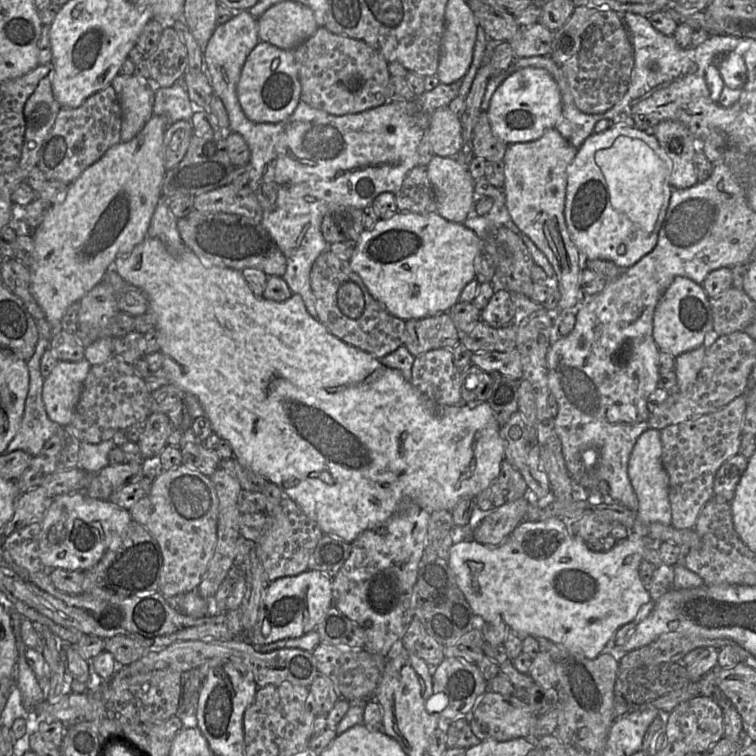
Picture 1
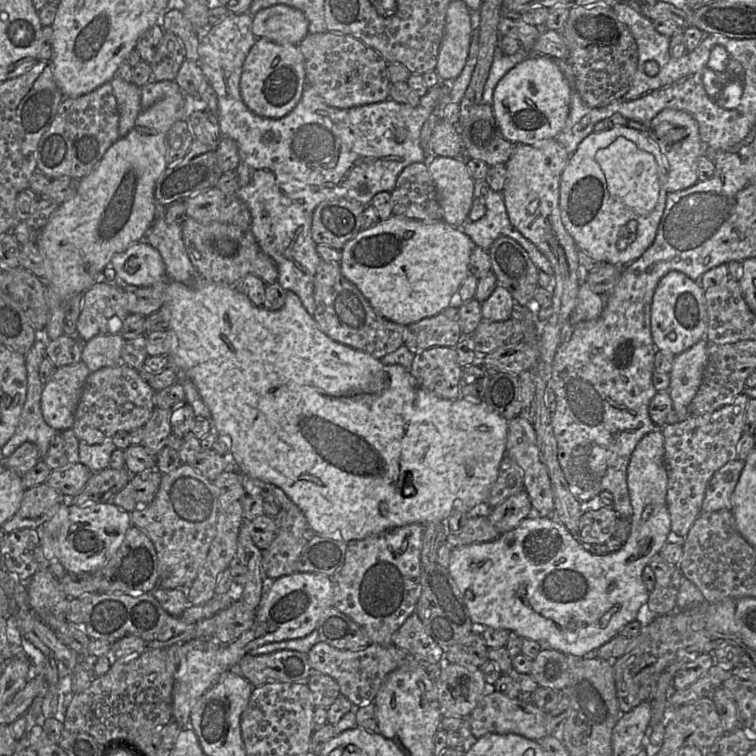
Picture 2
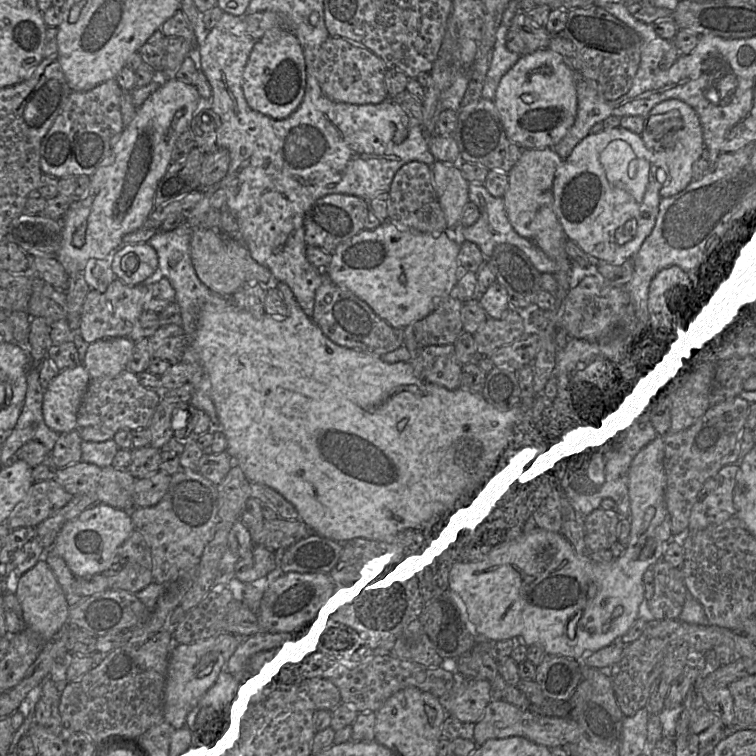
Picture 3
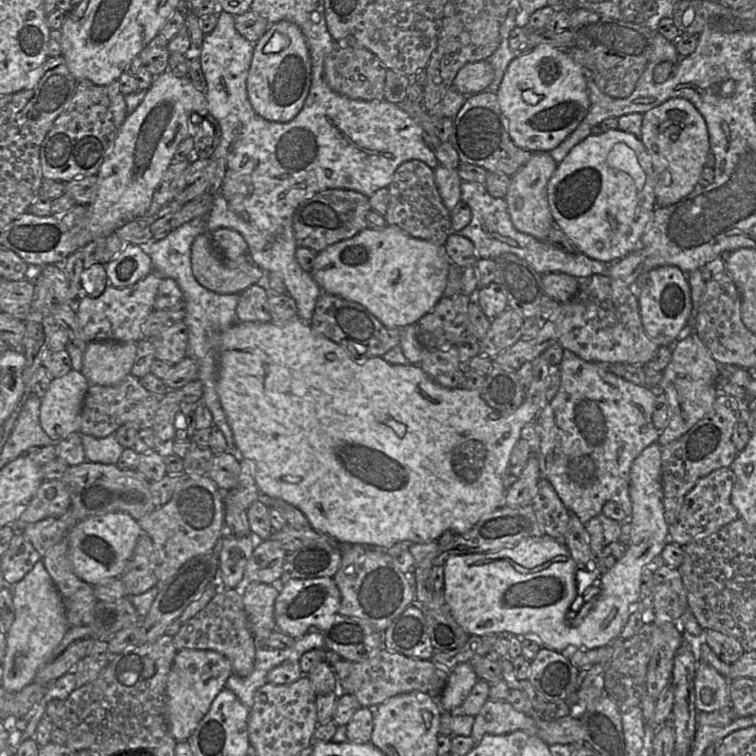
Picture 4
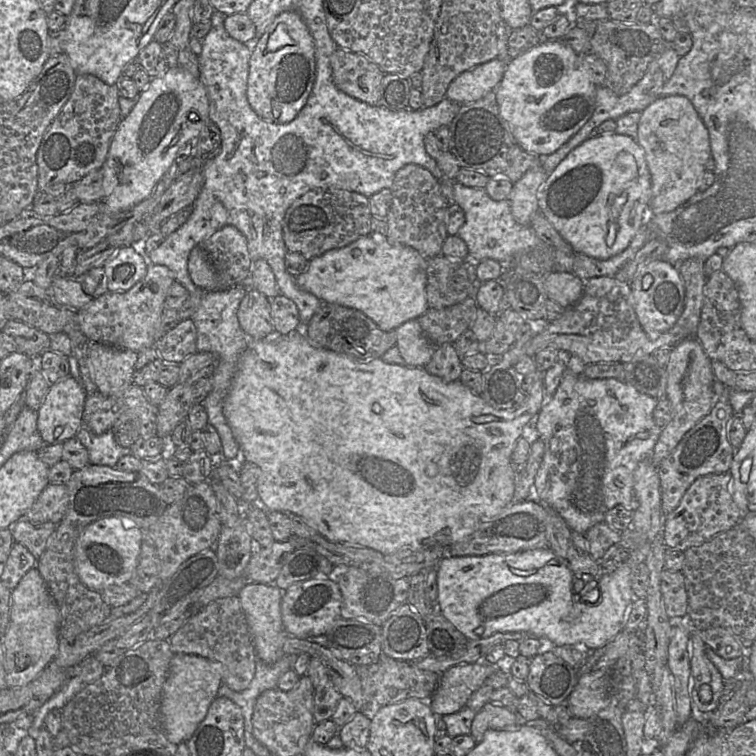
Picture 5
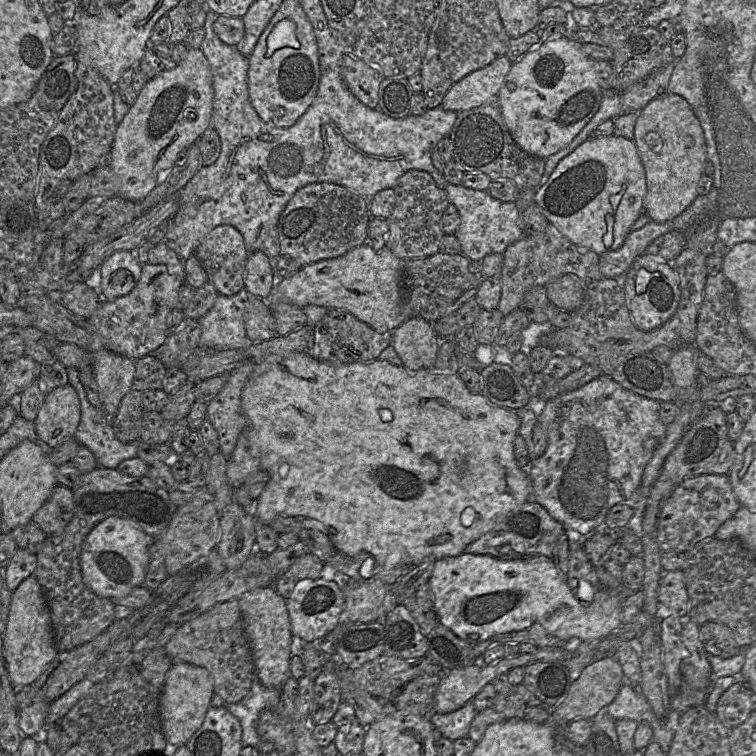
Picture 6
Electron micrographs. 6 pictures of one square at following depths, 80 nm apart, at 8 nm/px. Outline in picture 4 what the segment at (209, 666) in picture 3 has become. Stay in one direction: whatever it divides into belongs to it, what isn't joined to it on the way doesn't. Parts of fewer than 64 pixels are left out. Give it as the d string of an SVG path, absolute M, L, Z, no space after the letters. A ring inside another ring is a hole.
M182 649L176 652L166 683L165 713L167 733L177 743L191 736L231 674L231 662L216 651Z

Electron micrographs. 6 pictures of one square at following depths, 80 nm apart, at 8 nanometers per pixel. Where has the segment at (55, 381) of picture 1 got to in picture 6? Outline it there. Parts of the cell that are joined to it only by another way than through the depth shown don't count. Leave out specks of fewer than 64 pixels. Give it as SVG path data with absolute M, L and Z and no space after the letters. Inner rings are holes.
M66 384L51 391L34 421L38 442L46 453L73 438L80 423L81 404L75 389Z

